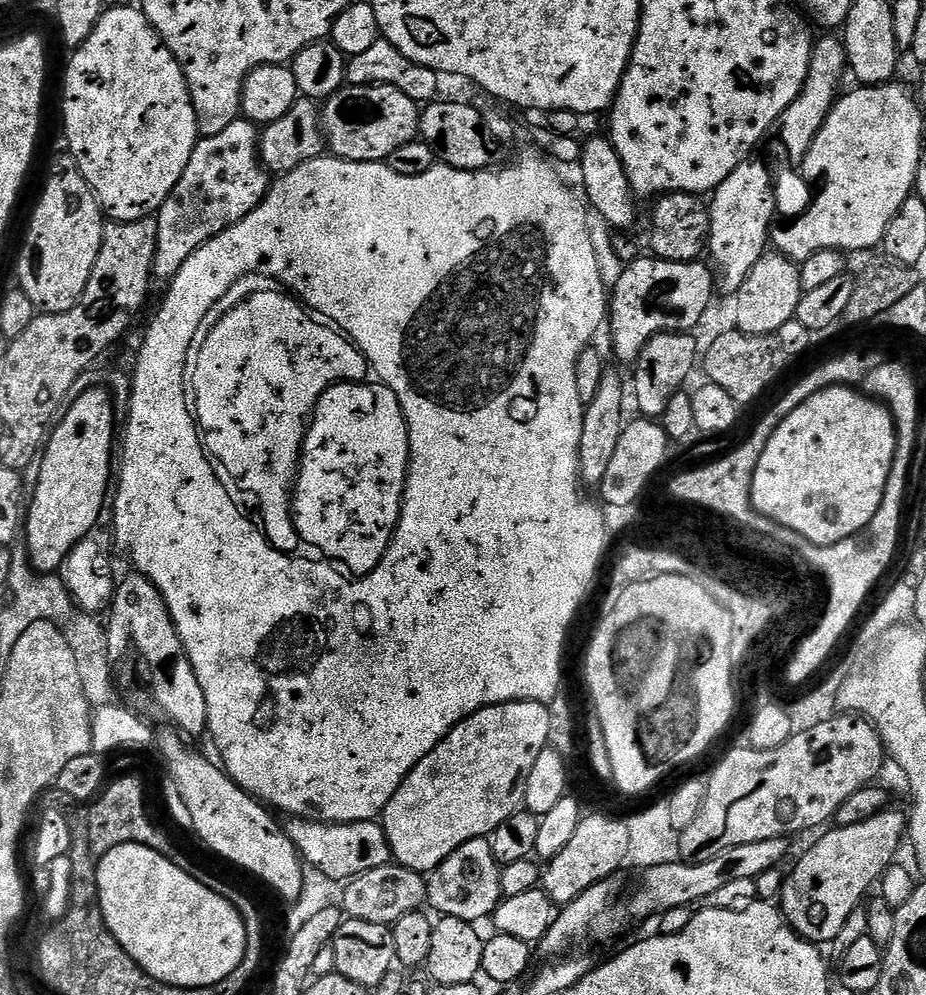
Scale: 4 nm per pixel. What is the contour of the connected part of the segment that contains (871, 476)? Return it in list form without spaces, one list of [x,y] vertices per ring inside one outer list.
[[[830,387],[818,391],[811,396],[804,404],[800,404],[793,413],[789,414],[778,427],[774,434],[766,442],[766,446],[760,451],[758,466],[754,470],[752,479],[752,507],[760,515],[765,516],[767,520],[772,521],[773,525],[787,528],[790,532],[797,532],[801,541],[807,542],[812,546],[827,546],[837,544],[854,534],[858,534],[878,514],[882,506],[884,497],[884,487],[888,485],[892,463],[896,461],[896,441],[897,430],[896,420],[892,416],[892,411],[888,405],[881,403],[879,400],[865,395],[864,392],[857,390],[855,387]]]

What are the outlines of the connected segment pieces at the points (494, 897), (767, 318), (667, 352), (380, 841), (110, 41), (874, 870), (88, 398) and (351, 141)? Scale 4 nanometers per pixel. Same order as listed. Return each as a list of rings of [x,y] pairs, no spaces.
[[[486,838],[471,840],[458,846],[458,850],[454,850],[454,854],[446,858],[446,862],[438,865],[433,872],[427,873],[427,907],[440,916],[449,916],[469,922],[487,921],[502,899],[501,867],[494,858],[494,850],[490,850],[490,842]]]
[[[775,250],[765,252],[764,257],[750,270],[744,285],[735,296],[739,303],[738,329],[747,336],[770,336],[779,333],[786,322],[795,320],[798,302],[805,293],[800,281],[797,261],[781,256]]]
[[[663,332],[650,342],[646,342],[640,351],[640,357],[635,362],[630,388],[636,391],[636,404],[640,407],[639,415],[644,418],[663,417],[664,411],[670,406],[670,400],[681,392],[693,379],[694,371],[698,368],[698,355],[696,353],[695,338],[692,334],[682,332]]]
[[[292,818],[287,822],[289,824],[285,823],[283,830],[296,851],[300,853],[303,863],[309,869],[317,868],[328,880],[347,882],[370,870],[378,870],[382,866],[393,863],[390,842],[384,833],[383,823],[376,820],[330,824],[309,822],[304,818]]]
[[[129,6],[126,8],[108,8],[100,13],[100,21],[94,26],[90,38],[81,48],[71,53],[72,61],[64,72],[64,136],[68,139],[67,151],[76,159],[76,168],[86,178],[86,182],[92,187],[100,202],[101,208],[113,221],[122,220],[146,220],[153,214],[159,212],[162,202],[178,186],[178,178],[182,178],[182,170],[186,170],[186,162],[190,162],[190,154],[196,149],[196,141],[200,131],[196,125],[194,106],[190,98],[190,90],[186,86],[186,78],[182,74],[182,66],[170,54],[170,50],[162,42],[162,38],[154,30],[154,26],[141,12],[139,7]]]
[[[885,810],[854,826],[833,827],[793,866],[780,888],[778,907],[803,940],[811,940],[817,946],[831,945],[838,930],[846,926],[846,918],[869,895],[868,887],[891,867],[895,851],[906,836],[905,813],[903,816],[892,811]]]
[[[104,386],[94,387],[92,389],[86,390],[84,394],[74,403],[71,407],[70,412],[66,414],[66,418],[62,419],[59,423],[51,429],[50,435],[47,437],[46,443],[43,445],[42,453],[44,452],[44,457],[38,461],[38,467],[40,473],[38,474],[38,482],[34,485],[30,492],[30,500],[32,496],[32,505],[27,505],[26,508],[26,535],[28,537],[28,560],[36,568],[36,571],[45,574],[56,574],[59,573],[60,567],[63,564],[63,560],[67,558],[72,550],[79,543],[84,540],[89,539],[92,527],[100,520],[100,515],[105,515],[106,512],[106,501],[110,496],[110,485],[114,480],[114,456],[112,460],[112,439],[117,439],[118,428],[112,425],[112,396],[107,392]]]
[[[367,84],[366,86],[344,86],[333,96],[323,101],[318,112],[318,123],[324,134],[326,148],[331,155],[350,162],[388,162],[395,152],[400,152],[412,139],[420,135],[421,105],[415,104],[402,90],[385,84]]]

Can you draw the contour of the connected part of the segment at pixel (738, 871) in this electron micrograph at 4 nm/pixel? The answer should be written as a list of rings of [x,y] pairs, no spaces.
[[[785,837],[766,838],[766,842],[746,842],[742,846],[734,846],[730,850],[722,850],[714,858],[706,862],[677,862],[643,869],[640,885],[632,892],[628,900],[628,908],[616,897],[615,883],[603,880],[586,894],[574,898],[574,902],[563,905],[556,913],[554,926],[546,930],[546,934],[538,942],[538,952],[544,958],[564,958],[573,951],[572,944],[584,944],[587,940],[597,940],[604,944],[624,932],[624,923],[628,920],[628,912],[636,920],[644,920],[647,916],[655,917],[674,910],[708,902],[711,896],[719,894],[723,888],[736,884],[739,880],[756,880],[776,868],[784,860],[788,852],[789,841]]]

